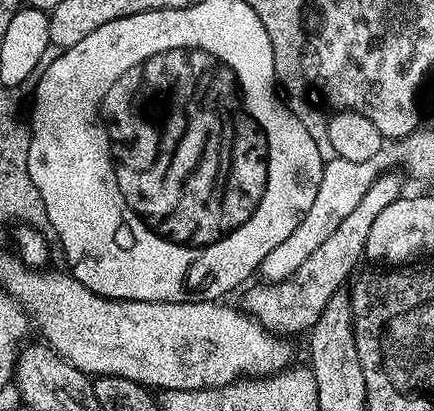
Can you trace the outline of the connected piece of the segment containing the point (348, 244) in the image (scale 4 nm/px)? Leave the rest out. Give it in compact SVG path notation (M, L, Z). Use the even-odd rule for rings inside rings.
M384 173L372 181L365 197L361 197L361 202L352 211L343 215L341 225L333 229L333 233L290 277L279 283L263 281L260 282L260 287L248 286L242 292L244 293L242 310L258 321L261 326L266 327L268 331L274 331L277 335L295 337L298 331L310 332L317 317L321 317L321 309L325 309L325 305L329 303L329 297L352 278L351 270L358 265L359 258L363 255L363 246L366 245L375 222L378 219L380 222L387 207L393 205L393 201L397 201L404 194L404 176L395 174L399 173Z

